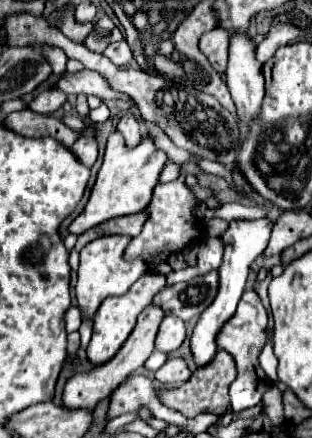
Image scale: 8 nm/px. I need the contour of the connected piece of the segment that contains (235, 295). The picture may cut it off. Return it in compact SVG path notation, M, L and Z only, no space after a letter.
M233 220L229 222L229 228L219 236L219 240L223 242L225 254L223 254L223 264L219 268L219 276L221 276L221 288L213 300L213 304L209 304L209 308L205 308L205 312L199 316L199 322L193 330L191 336L191 352L195 356L197 366L205 366L217 352L217 344L215 344L215 336L221 330L221 326L225 324L225 320L229 320L229 316L233 316L237 302L241 300L243 292L245 292L245 282L247 282L247 274L251 264L255 262L255 258L267 248L269 244L269 236L273 230L273 222L263 220L263 222L249 222L249 220Z

